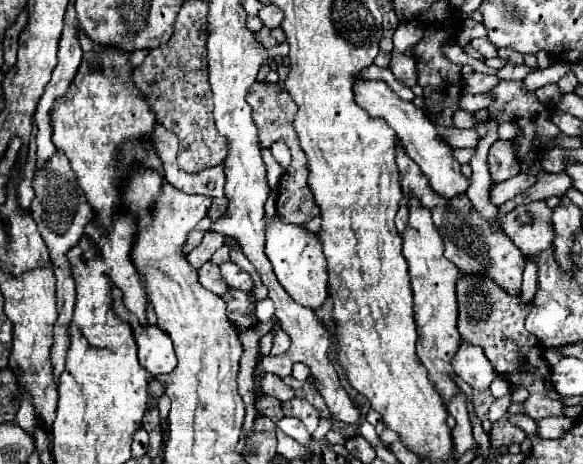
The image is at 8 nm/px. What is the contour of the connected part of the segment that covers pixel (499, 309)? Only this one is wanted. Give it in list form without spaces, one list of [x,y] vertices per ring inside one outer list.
[[[461,274],[457,280],[459,302],[459,334],[467,344],[481,346],[495,372],[503,376],[513,390],[527,390],[529,398],[523,402],[525,414],[535,420],[549,416],[563,416],[567,408],[561,402],[559,392],[551,384],[551,370],[543,356],[543,346],[537,336],[525,330],[525,318],[531,310],[531,302],[521,302],[521,296],[511,296],[503,286],[495,284],[489,276]]]

